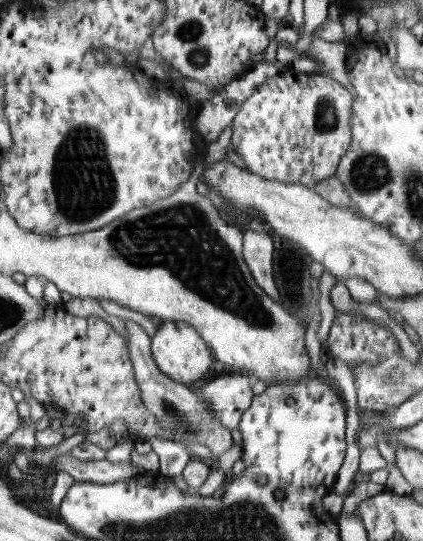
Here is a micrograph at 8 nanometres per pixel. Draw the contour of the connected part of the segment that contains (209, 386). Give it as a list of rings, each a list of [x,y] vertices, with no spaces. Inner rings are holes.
[[[237,373],[215,378],[201,386],[201,398],[207,405],[211,404],[219,423],[230,432],[238,430],[239,422],[253,404],[253,382],[248,375]]]

